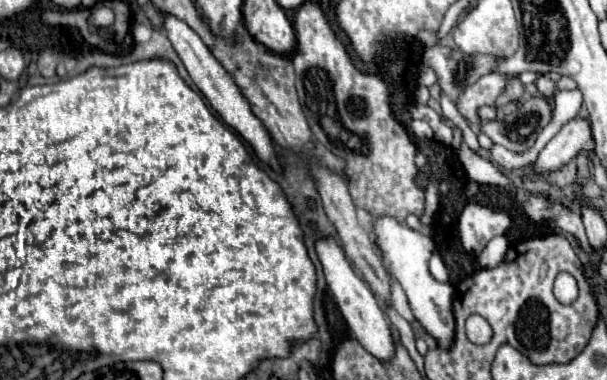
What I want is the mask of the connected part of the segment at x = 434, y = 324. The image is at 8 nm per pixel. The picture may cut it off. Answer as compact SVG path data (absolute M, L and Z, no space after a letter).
M378 216L374 220L374 244L382 252L382 260L388 264L388 274L394 278L408 296L414 318L420 326L436 340L442 350L450 350L454 344L454 312L452 312L452 292L450 282L438 282L428 272L428 260L434 250L430 236L412 230L392 216Z

